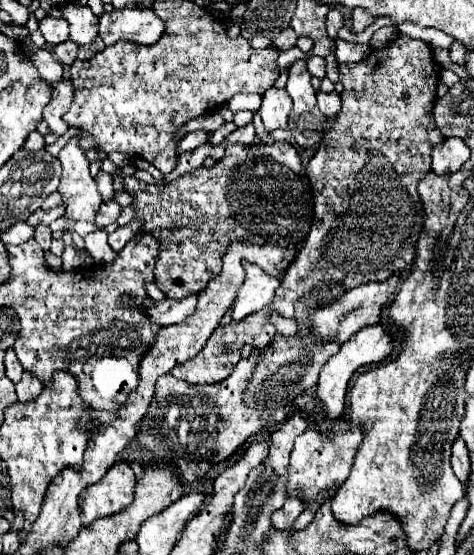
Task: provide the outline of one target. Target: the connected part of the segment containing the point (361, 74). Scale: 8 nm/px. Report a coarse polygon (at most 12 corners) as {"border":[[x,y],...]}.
{"border":[[399,36],[341,64],[305,168],[313,226],[271,306],[171,374],[225,380],[271,312],[407,270],[443,142],[439,66]]}

